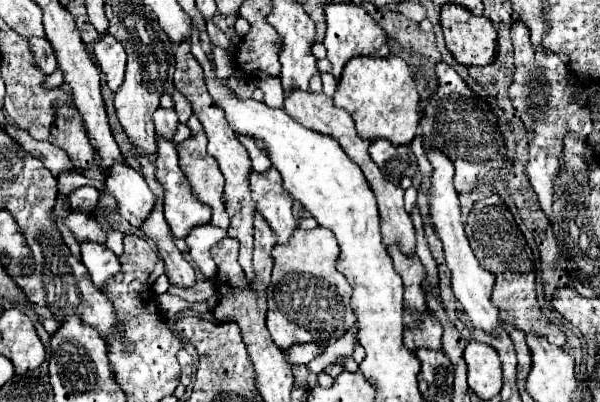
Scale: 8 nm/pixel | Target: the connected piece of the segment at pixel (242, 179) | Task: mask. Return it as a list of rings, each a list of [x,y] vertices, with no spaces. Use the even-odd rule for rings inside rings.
[[[179,44],[175,46],[175,76],[173,76],[173,82],[175,82],[175,88],[191,102],[193,106],[193,114],[199,118],[199,122],[203,124],[205,128],[205,134],[209,138],[209,144],[207,144],[207,152],[219,162],[219,168],[225,176],[225,206],[227,206],[227,212],[229,212],[229,218],[231,218],[231,224],[229,224],[229,236],[231,238],[237,238],[241,242],[241,250],[239,250],[239,264],[241,268],[245,270],[247,274],[247,280],[255,280],[255,274],[253,274],[253,266],[251,266],[251,254],[253,254],[253,220],[255,220],[255,210],[257,210],[257,204],[255,200],[251,198],[251,190],[249,190],[249,174],[251,174],[251,158],[245,150],[245,146],[239,142],[239,138],[235,136],[235,132],[229,128],[225,116],[223,116],[223,110],[219,106],[215,106],[213,98],[209,96],[207,92],[207,86],[205,86],[205,78],[203,78],[203,70],[199,66],[199,62],[191,56],[189,48],[185,44]]]

